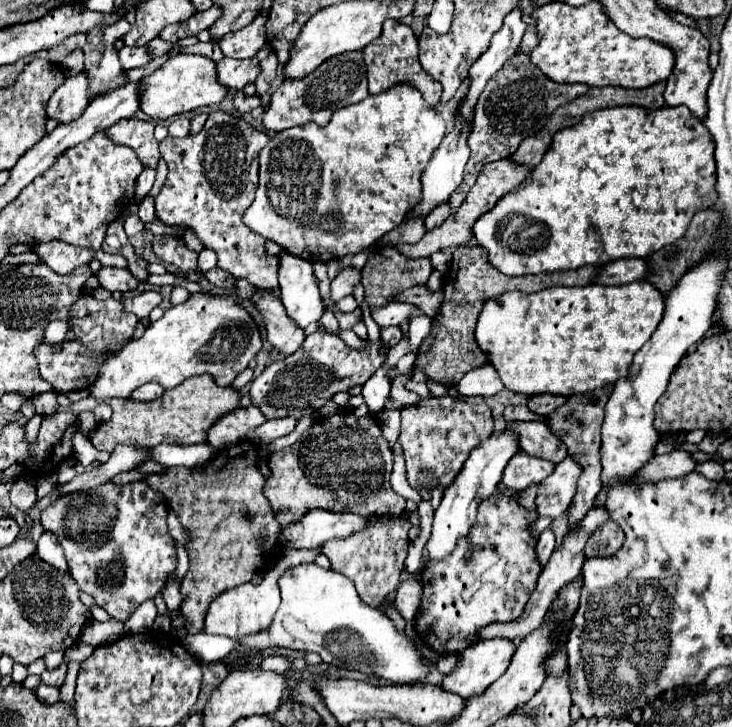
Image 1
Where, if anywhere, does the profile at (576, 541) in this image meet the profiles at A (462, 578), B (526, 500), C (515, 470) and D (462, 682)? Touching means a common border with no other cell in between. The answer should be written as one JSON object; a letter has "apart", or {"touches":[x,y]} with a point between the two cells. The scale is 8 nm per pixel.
{"A":{"touches":[523,610]},"B":"apart","C":"apart","D":{"touches":[497,636]}}

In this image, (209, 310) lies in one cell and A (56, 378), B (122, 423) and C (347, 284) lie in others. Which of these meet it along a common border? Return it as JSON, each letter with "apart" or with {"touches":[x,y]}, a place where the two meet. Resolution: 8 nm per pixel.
{"A":{"touches":[104,361]},"B":{"touches":[200,375]},"C":"apart"}

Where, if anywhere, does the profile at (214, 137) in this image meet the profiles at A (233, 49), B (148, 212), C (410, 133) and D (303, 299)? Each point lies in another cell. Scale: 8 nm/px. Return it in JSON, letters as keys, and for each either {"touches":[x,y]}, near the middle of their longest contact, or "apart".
{"A":"apart","B":{"touches":[154,207]},"C":{"touches":[255,192]},"D":{"touches":[278,271]}}

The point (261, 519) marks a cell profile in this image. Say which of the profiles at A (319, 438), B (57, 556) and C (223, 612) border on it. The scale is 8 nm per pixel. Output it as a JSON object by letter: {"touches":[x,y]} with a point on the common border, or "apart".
{"A":{"touches":[269,505]},"B":"apart","C":{"touches":[217,596]}}

